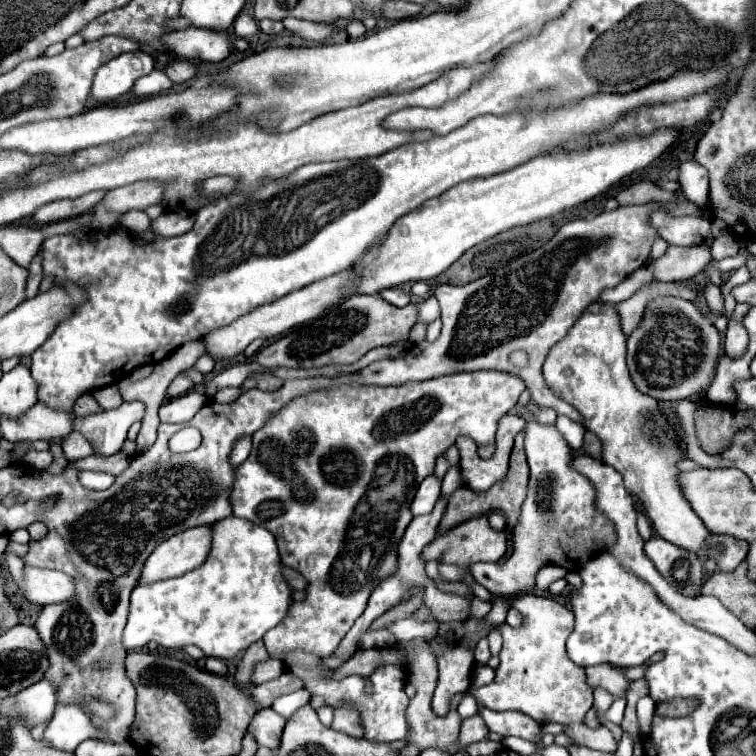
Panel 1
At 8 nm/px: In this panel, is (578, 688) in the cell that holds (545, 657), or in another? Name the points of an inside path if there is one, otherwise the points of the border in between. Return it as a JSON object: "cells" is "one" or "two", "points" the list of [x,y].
{"cells":"one","points":[[561,680]]}

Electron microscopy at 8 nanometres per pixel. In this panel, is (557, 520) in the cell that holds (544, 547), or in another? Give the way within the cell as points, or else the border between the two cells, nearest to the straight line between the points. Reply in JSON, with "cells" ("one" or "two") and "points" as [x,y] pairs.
{"cells":"one","points":[[549,534]]}

